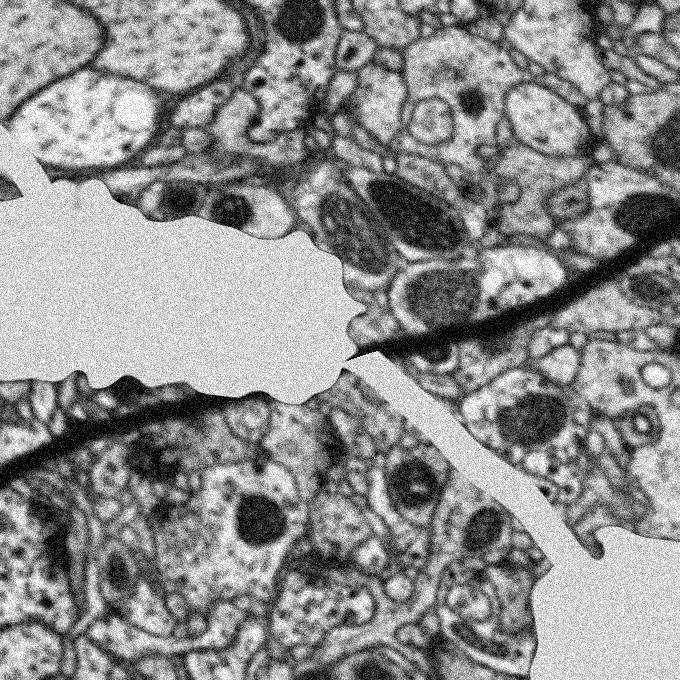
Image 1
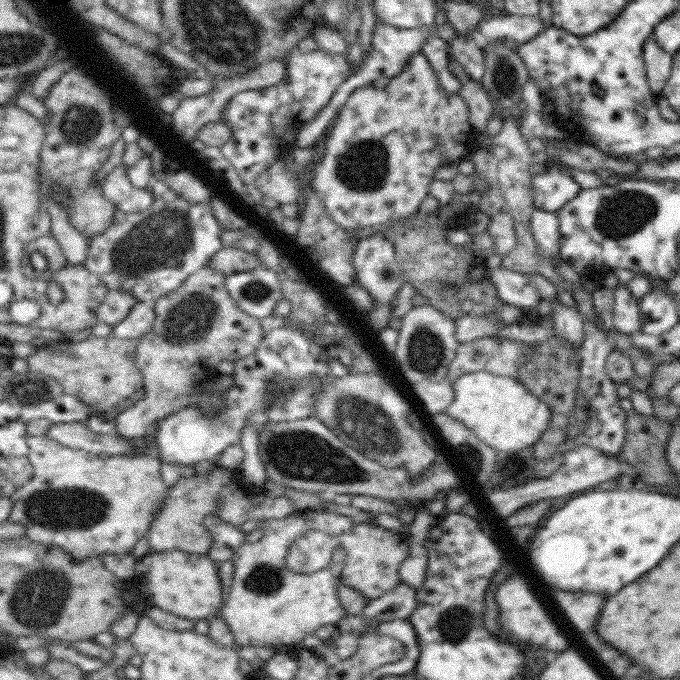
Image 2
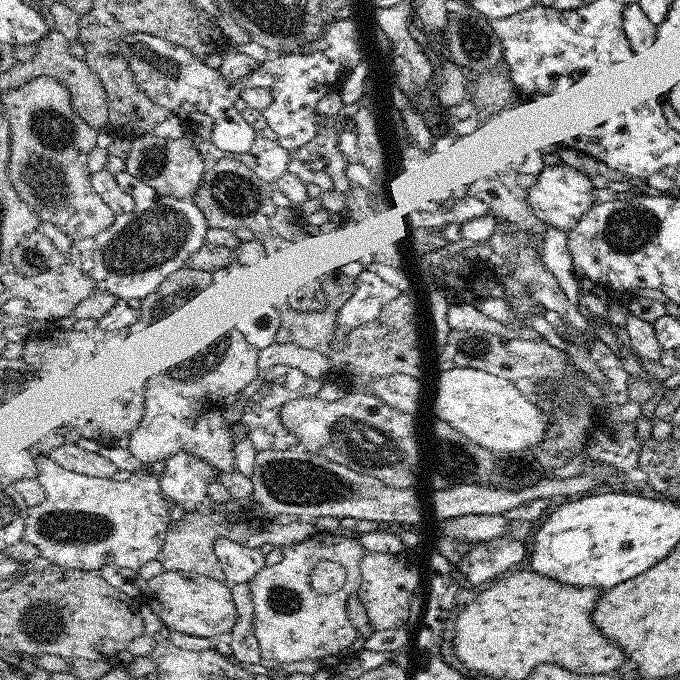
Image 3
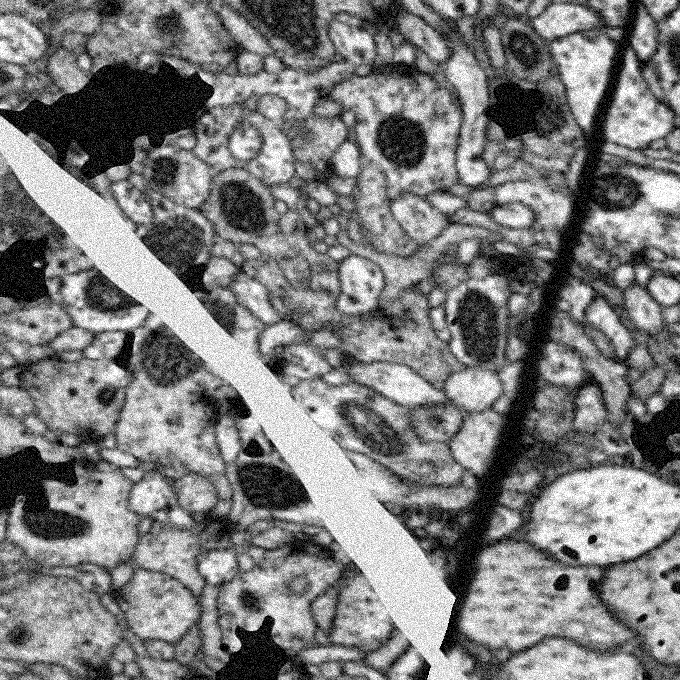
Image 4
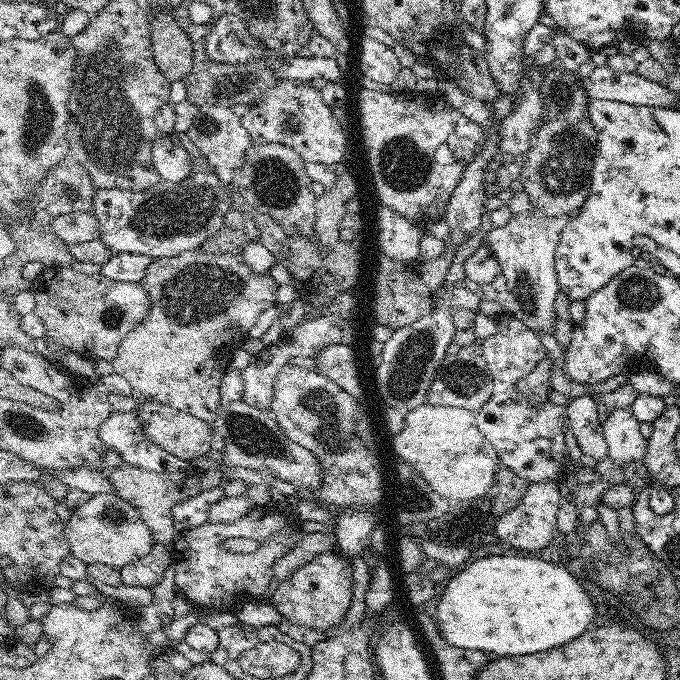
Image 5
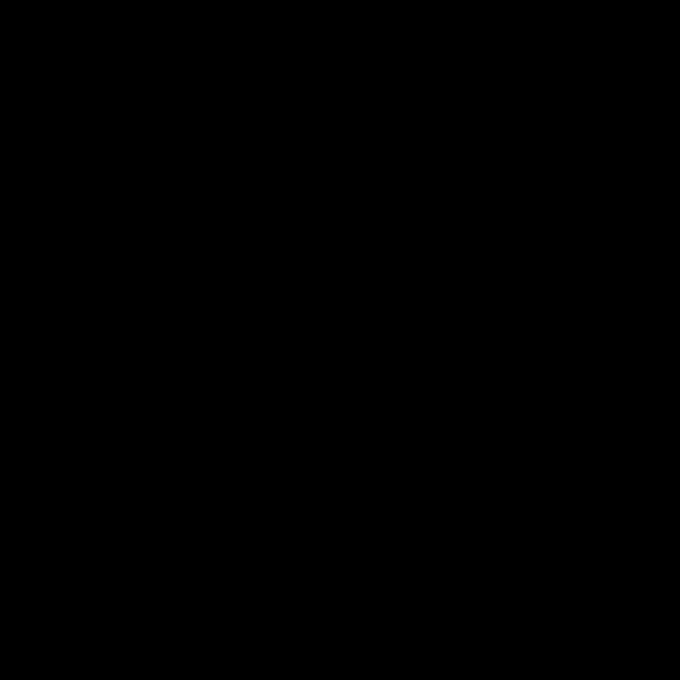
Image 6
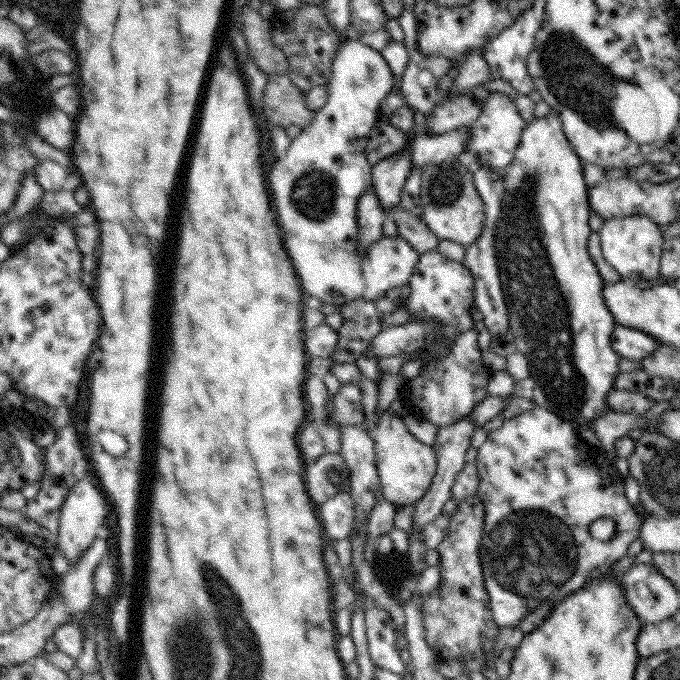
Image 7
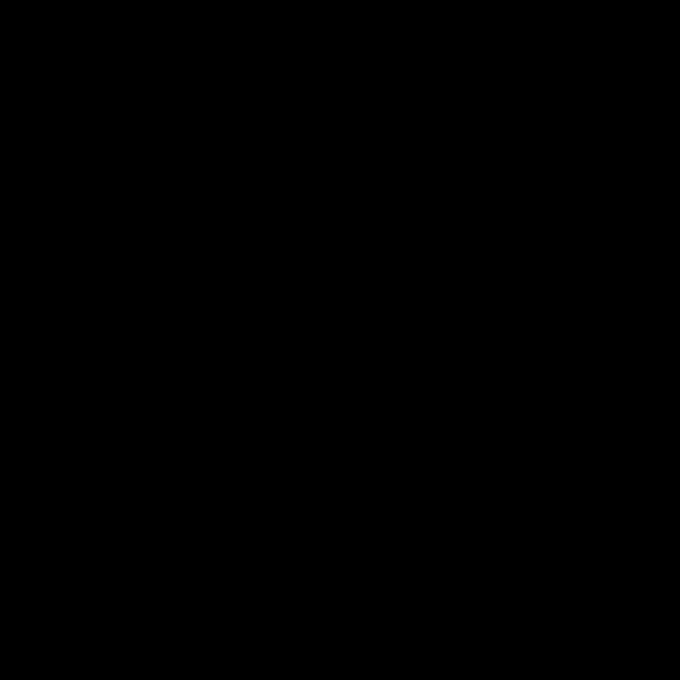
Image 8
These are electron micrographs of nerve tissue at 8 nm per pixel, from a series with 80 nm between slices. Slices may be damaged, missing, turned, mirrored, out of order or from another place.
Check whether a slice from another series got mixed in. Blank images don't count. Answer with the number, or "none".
7

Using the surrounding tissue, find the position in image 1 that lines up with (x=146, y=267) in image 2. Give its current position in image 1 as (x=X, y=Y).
(x=537, y=395)

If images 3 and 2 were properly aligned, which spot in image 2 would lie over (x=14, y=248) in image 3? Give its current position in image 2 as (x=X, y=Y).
(x=20, y=254)

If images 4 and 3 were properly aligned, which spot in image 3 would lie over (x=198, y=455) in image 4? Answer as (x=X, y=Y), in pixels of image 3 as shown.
(x=216, y=458)

